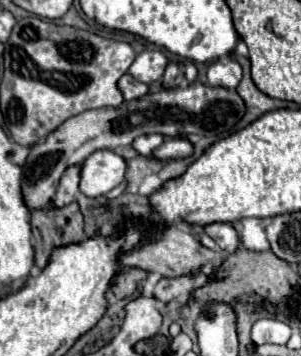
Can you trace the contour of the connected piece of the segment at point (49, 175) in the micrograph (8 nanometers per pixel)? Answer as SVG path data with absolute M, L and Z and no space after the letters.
M193 82L185 88L171 88L161 92L151 92L143 98L123 102L115 108L97 108L87 110L79 116L63 122L55 132L51 132L43 142L31 148L31 154L25 162L23 170L23 196L25 204L33 208L47 208L49 200L53 200L57 192L57 184L71 164L81 164L91 152L101 148L121 148L129 146L137 136L159 132L169 138L181 138L187 134L201 136L225 136L235 130L235 124L243 118L245 104L237 92L227 88L211 88L199 82Z

